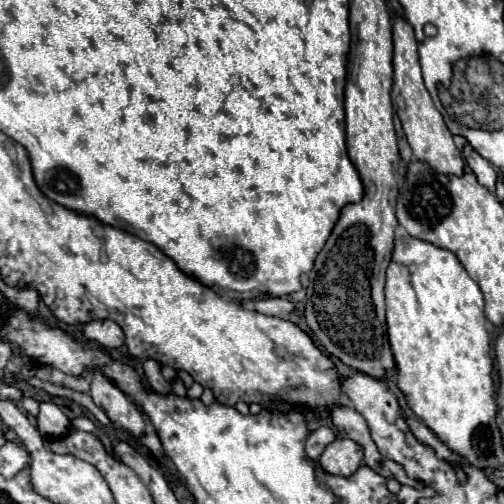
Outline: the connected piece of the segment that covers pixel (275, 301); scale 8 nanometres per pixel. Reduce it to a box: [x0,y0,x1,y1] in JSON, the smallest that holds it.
[252,297,294,315]

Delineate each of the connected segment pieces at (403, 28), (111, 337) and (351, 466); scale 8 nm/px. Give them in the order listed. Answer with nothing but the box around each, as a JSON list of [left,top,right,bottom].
[[392,17,464,175],[84,319,124,349],[318,439,362,477]]

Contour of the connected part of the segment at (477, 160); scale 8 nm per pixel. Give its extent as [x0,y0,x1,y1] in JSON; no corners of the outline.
[462,143,496,193]

